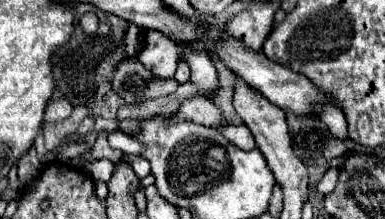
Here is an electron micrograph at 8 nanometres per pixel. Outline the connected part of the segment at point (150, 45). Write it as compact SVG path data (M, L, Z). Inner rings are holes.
M148 30L144 48L138 54L138 60L160 80L174 78L178 66L178 50L174 40L164 36L162 32Z

